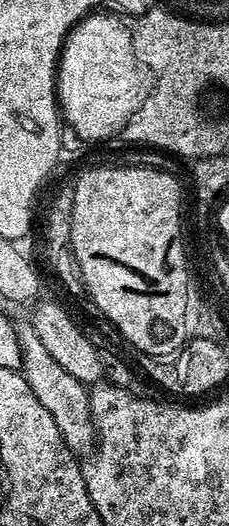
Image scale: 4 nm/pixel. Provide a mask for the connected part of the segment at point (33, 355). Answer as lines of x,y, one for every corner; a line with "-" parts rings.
31,324
17,325
16,335
20,337
22,373
30,384
34,396
38,396
38,400
42,400
42,404
45,405
46,412
54,416
54,424
58,424
58,432
62,432
64,442
72,449
72,453
77,456
83,455
83,450
87,451
94,442
94,427
88,399
89,387
83,382
74,380
74,376
70,376
66,368
60,367
50,357
50,352
46,352
42,340
34,336
34,328

